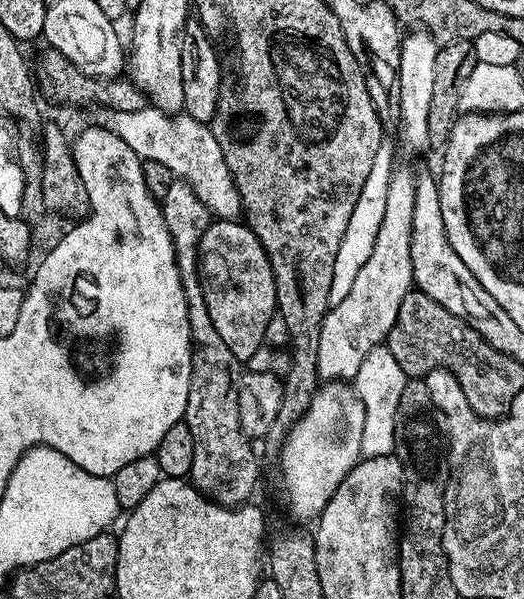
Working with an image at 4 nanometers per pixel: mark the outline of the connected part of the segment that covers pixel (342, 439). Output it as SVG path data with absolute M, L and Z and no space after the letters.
M335 380L323 384L316 389L307 411L302 418L295 421L294 426L283 441L283 447L277 451L279 458L279 482L283 485L283 498L287 501L287 510L295 518L318 519L327 501L337 492L341 480L361 461L361 432L365 430L365 408L359 399L354 385L343 380Z

